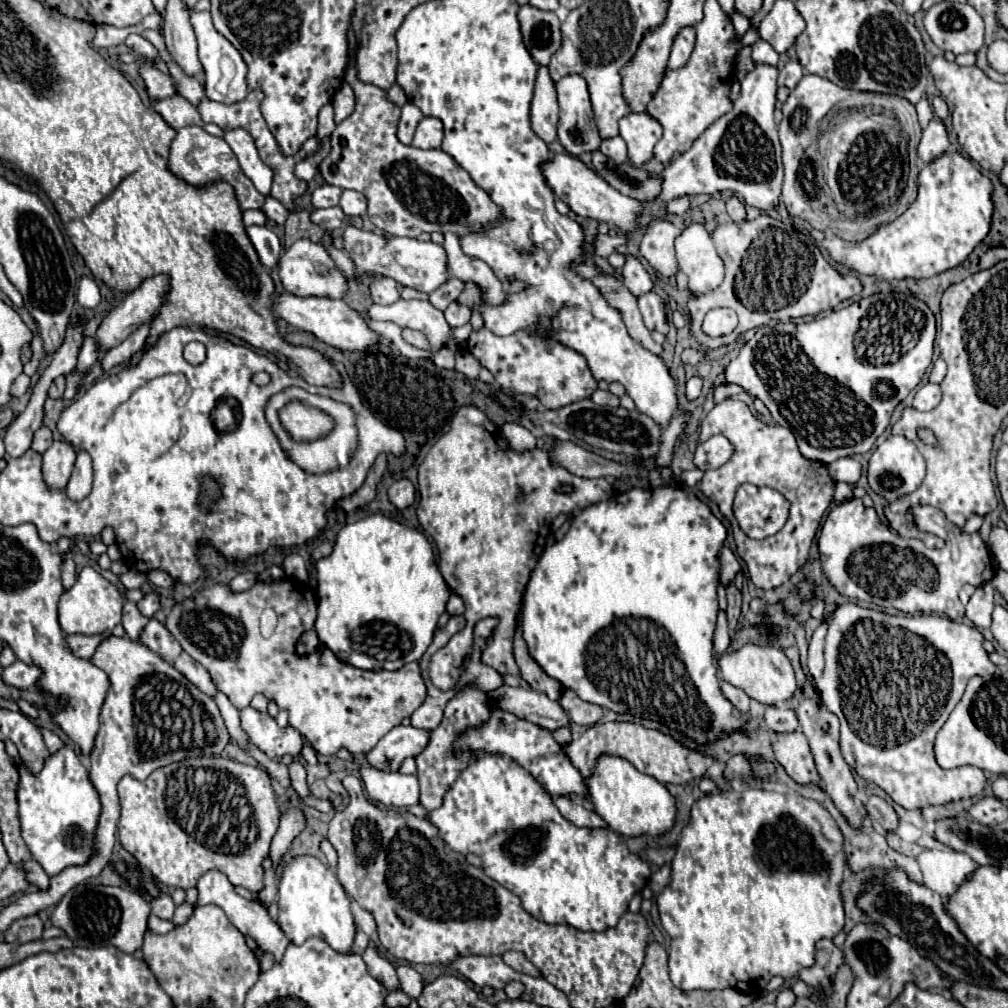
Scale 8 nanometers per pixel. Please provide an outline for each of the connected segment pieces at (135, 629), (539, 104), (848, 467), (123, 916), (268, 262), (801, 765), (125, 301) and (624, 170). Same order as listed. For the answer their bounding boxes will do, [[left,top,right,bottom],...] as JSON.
[[122,601,148,641],[530,65,558,143],[826,457,860,485],[50,885,150,953],[246,227,282,271],[772,731,820,783],[96,275,168,351],[592,151,660,203]]

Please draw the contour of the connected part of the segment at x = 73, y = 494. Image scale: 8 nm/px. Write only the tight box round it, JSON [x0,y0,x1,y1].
[66,451,92,501]

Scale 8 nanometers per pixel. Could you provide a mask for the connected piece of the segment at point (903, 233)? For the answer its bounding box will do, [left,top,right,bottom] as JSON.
[822,153,992,281]

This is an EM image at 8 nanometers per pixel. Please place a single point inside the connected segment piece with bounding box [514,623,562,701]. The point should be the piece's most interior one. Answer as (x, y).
(531, 672)

